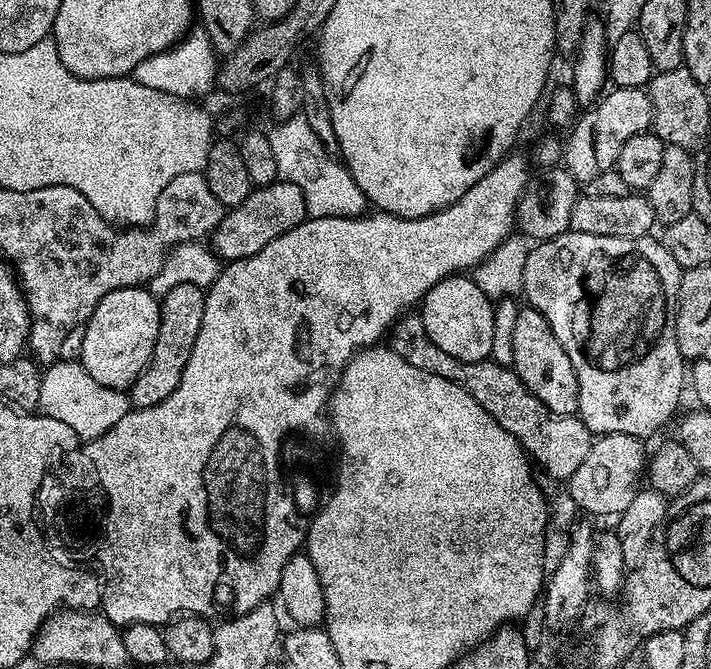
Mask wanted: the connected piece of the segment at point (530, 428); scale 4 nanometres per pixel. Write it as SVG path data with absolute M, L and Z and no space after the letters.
M419 314L401 316L387 333L386 344L394 354L398 354L398 358L410 362L410 366L418 366L418 370L426 370L426 374L438 374L438 378L446 378L462 386L462 390L469 392L474 402L478 402L478 406L482 406L482 410L486 410L486 414L490 414L490 418L494 418L502 430L514 434L541 473L544 471L556 480L567 482L589 454L594 434L583 424L579 415L554 414L542 406L542 402L538 402L530 390L526 390L512 368L502 366L491 358L478 362L450 358L446 350L438 350L438 346L430 342Z

